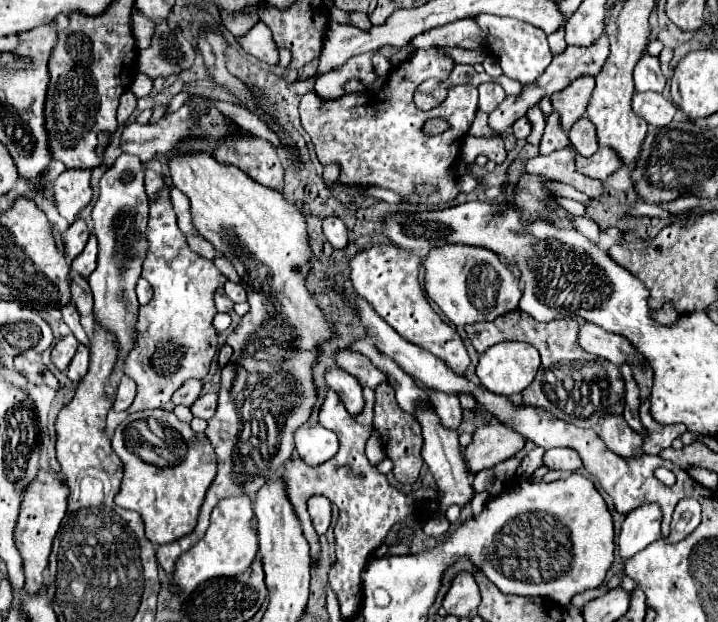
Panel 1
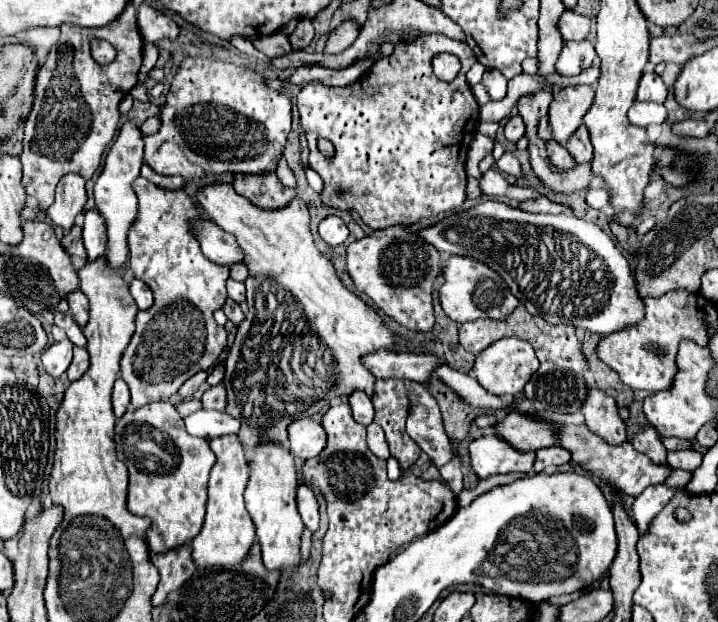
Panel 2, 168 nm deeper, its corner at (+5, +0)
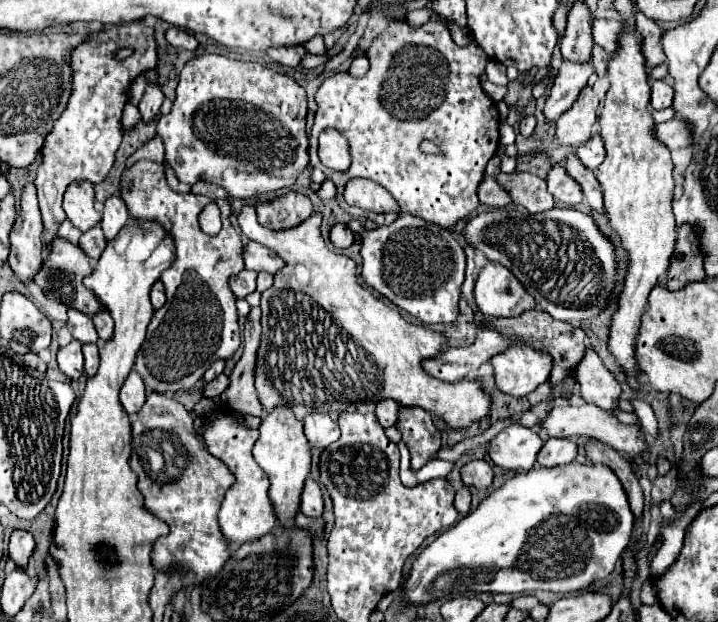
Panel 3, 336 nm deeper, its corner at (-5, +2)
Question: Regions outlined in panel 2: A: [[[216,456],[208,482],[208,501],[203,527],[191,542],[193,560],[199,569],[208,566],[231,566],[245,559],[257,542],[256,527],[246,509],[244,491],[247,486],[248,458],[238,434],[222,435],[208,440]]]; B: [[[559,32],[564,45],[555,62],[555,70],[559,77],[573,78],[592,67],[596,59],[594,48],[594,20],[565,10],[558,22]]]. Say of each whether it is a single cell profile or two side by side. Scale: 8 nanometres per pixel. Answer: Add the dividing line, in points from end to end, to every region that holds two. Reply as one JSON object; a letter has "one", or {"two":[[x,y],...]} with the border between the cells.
{"A":"one","B":{"two":[[592,37],[590,36],[580,41],[565,41]]}}

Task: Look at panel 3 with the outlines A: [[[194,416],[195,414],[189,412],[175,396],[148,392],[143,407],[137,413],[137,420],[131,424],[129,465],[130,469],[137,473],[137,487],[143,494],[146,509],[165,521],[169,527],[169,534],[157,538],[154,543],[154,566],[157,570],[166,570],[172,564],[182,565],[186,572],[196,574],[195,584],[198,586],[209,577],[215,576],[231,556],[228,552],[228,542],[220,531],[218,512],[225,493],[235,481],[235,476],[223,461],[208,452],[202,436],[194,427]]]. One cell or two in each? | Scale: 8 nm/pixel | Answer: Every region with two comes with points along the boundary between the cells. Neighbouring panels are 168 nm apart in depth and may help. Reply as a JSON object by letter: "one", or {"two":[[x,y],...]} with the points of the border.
{"A":"one"}

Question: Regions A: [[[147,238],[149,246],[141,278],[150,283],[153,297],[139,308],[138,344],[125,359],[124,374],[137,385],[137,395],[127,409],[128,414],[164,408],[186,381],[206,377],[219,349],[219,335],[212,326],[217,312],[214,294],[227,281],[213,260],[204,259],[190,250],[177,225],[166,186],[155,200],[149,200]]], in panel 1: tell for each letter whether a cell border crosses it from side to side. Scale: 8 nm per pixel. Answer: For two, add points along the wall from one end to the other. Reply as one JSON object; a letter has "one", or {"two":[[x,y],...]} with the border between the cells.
{"A":"one"}

